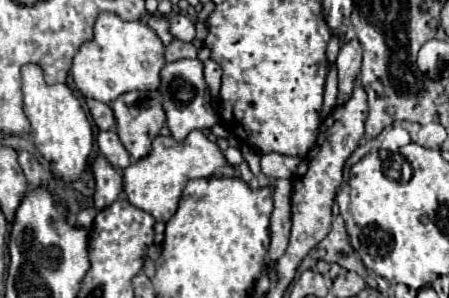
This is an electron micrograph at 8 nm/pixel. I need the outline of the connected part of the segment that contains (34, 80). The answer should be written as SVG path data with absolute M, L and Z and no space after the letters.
M38 64L22 66L22 92L24 92L24 114L32 124L32 140L38 152L50 162L52 172L58 174L64 182L76 180L92 152L92 126L88 116L66 84L48 84L42 68Z

